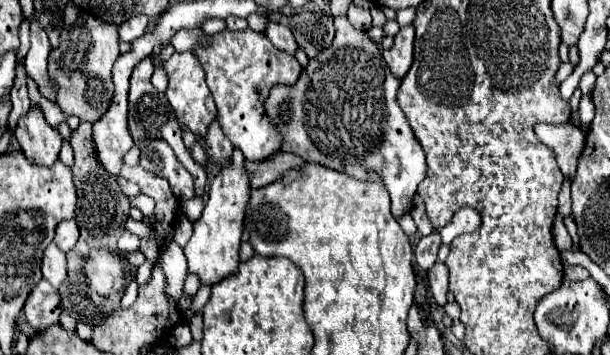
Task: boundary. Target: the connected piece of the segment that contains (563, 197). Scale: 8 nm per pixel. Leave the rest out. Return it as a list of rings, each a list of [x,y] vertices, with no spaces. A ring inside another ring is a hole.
[[[565,177],[563,187],[561,187],[561,193],[559,193],[559,213],[561,213],[563,217],[571,215],[571,197],[569,197],[569,185],[571,185],[571,181]]]

